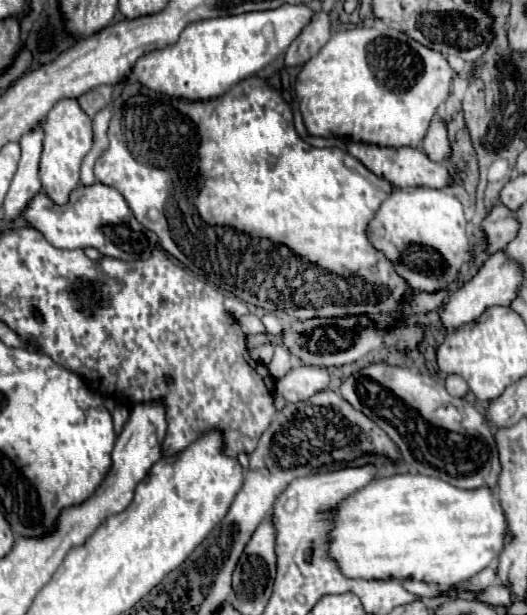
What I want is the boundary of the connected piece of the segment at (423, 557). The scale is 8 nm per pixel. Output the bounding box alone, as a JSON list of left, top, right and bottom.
[333,472,507,588]

